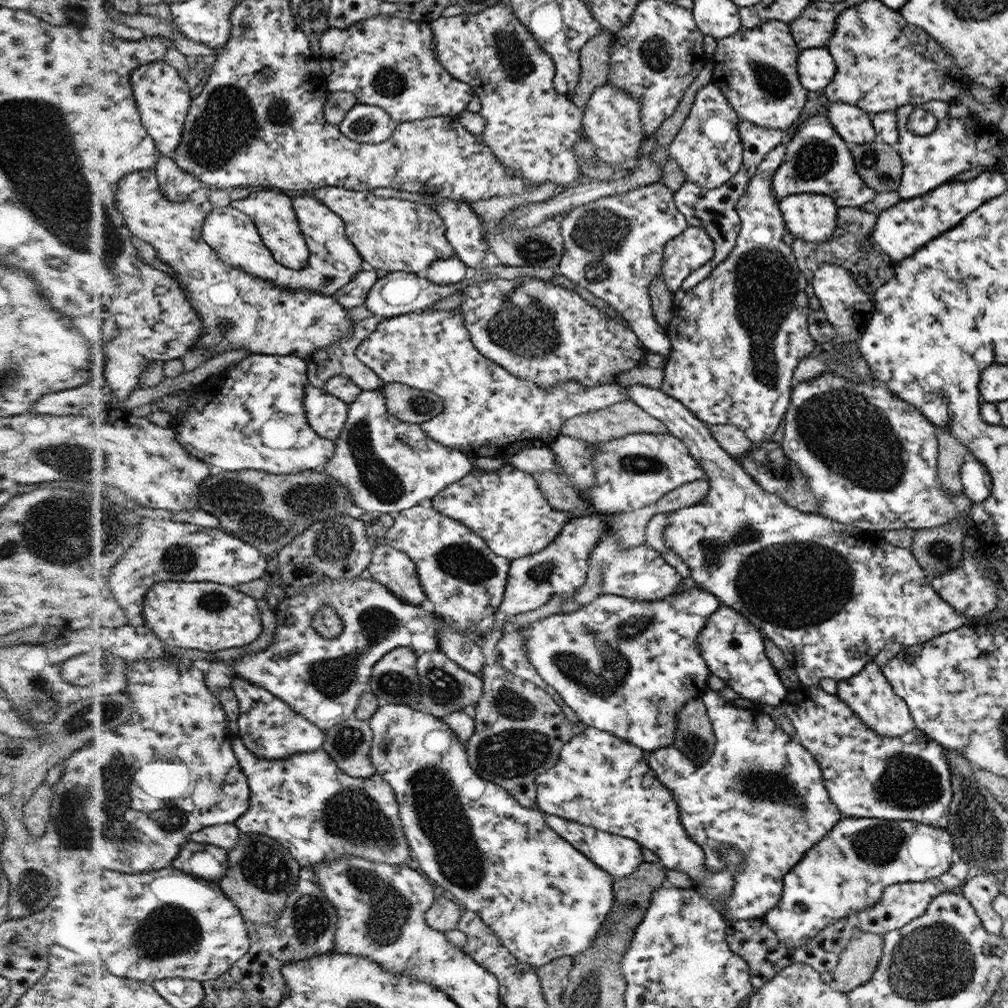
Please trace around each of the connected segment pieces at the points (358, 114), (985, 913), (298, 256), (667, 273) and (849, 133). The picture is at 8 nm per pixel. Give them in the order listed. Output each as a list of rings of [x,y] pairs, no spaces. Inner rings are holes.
[[[357,102],[339,125],[350,140],[380,144],[391,138],[398,123],[385,109]]]
[[[980,872],[962,885],[962,894],[974,906],[984,929],[992,935],[1000,935],[1003,931],[1003,918],[994,910],[994,901],[1002,891],[1001,886],[996,874],[986,872]]]
[[[273,190],[258,191],[252,193],[248,198],[235,200],[232,205],[255,218],[258,230],[263,233],[263,240],[268,248],[271,248],[276,260],[287,265],[288,268],[296,270],[302,270],[308,266],[311,248],[300,224],[291,193],[286,194]]]
[[[689,226],[682,235],[666,244],[663,251],[662,277],[668,290],[674,294],[692,271],[710,262],[714,256],[715,243],[710,233]]]
[[[831,102],[827,105],[828,120],[835,127],[835,131],[849,144],[849,143],[865,143],[876,140],[876,131],[873,127],[871,117],[872,115],[864,112],[861,108],[846,104]]]

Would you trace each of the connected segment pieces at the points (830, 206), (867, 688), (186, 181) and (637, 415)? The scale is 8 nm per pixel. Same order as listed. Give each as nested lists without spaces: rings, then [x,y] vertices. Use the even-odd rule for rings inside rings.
[[[793,194],[779,201],[779,208],[795,238],[812,244],[826,242],[839,226],[839,206],[831,196]]]
[[[868,663],[858,675],[850,679],[837,681],[837,696],[847,702],[855,711],[855,715],[879,736],[902,736],[915,729],[915,721],[911,716],[907,702],[895,692],[894,685],[890,683],[878,663]]]
[[[163,155],[157,168],[165,196],[175,202],[186,202],[191,194],[206,186],[203,180],[180,168],[178,160],[171,155]]]
[[[629,398],[596,412],[573,416],[572,419],[569,419],[564,424],[559,435],[575,437],[576,440],[595,444],[636,433],[666,434],[668,433],[668,428],[662,421],[657,420],[656,417],[646,412],[640,405],[634,404]]]

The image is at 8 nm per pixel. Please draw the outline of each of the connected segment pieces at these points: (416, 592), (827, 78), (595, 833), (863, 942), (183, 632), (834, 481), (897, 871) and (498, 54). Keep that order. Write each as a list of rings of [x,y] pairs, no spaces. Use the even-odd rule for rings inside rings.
[[[384,544],[372,551],[372,563],[367,577],[385,585],[400,600],[420,606],[427,602],[427,595],[418,569],[408,554]]]
[[[827,47],[807,48],[800,52],[798,71],[804,88],[808,91],[823,91],[831,85],[837,64]]]
[[[544,814],[547,824],[555,829],[564,840],[567,840],[571,845],[585,853],[592,861],[595,861],[604,872],[611,873],[614,880],[618,877],[631,875],[638,870],[640,864],[644,861],[642,853],[643,846],[639,841],[632,840],[628,837],[618,836],[616,833],[601,831],[600,829],[589,827],[585,824],[576,823],[572,820],[566,820],[562,816],[555,814]]]
[[[873,933],[855,934],[855,937],[851,940],[851,944],[840,955],[838,960],[838,967],[834,971],[835,979],[833,980],[833,984],[836,985],[835,987],[838,987],[840,992],[849,993],[852,989],[868,983],[882,962],[885,943],[882,935]]]
[[[164,581],[155,584],[148,591],[146,604],[147,625],[168,645],[178,648],[198,649],[208,653],[240,648],[256,642],[264,632],[262,612],[258,608],[258,599],[242,592],[238,587],[218,583],[189,583]]]
[[[826,372],[810,377],[810,380],[803,382],[794,391],[791,396],[791,406],[788,407],[787,414],[784,415],[784,435],[782,438],[782,447],[780,449],[789,462],[794,462],[798,468],[806,475],[808,488],[813,496],[819,502],[818,514],[823,517],[840,521],[840,524],[856,525],[864,530],[881,532],[888,530],[898,530],[910,528],[922,530],[936,528],[942,524],[948,524],[956,518],[965,518],[971,516],[971,506],[975,504],[968,500],[964,493],[958,496],[948,496],[943,488],[940,488],[939,471],[937,458],[939,456],[938,439],[936,439],[936,428],[926,417],[909,402],[898,398],[889,389],[879,383],[873,387],[872,383],[853,382],[846,380],[845,377],[837,376],[836,373]]]
[[[844,817],[836,823],[836,832],[828,840],[820,840],[808,852],[808,860],[788,876],[788,888],[783,888],[784,900],[762,917],[786,948],[802,948],[832,924],[847,919],[854,912],[874,908],[886,886],[898,882],[924,882],[946,874],[956,861],[954,837],[946,828],[922,824],[913,820],[861,819]]]
[[[502,2],[476,16],[463,13],[452,18],[441,17],[428,22],[428,25],[434,31],[436,57],[442,61],[443,67],[452,77],[472,86],[474,94],[479,96],[479,113],[487,120],[481,135],[507,171],[537,186],[554,183],[562,189],[575,184],[580,170],[573,150],[582,135],[583,109],[555,89],[555,63],[527,25],[520,22]]]

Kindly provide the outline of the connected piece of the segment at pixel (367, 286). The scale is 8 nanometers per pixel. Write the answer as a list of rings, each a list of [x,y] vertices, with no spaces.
[[[364,267],[358,271],[350,283],[336,294],[336,298],[344,308],[354,308],[354,306],[362,306],[366,303],[366,298],[371,288],[378,282],[381,273],[375,269]]]

